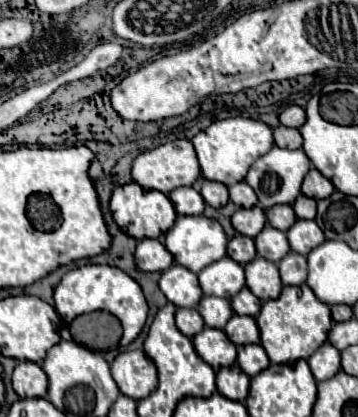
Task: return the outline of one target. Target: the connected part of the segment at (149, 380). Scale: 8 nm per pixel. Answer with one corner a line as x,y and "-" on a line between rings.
145,351
119,353
111,363
111,371
119,391
135,401
145,399
157,389
157,369

